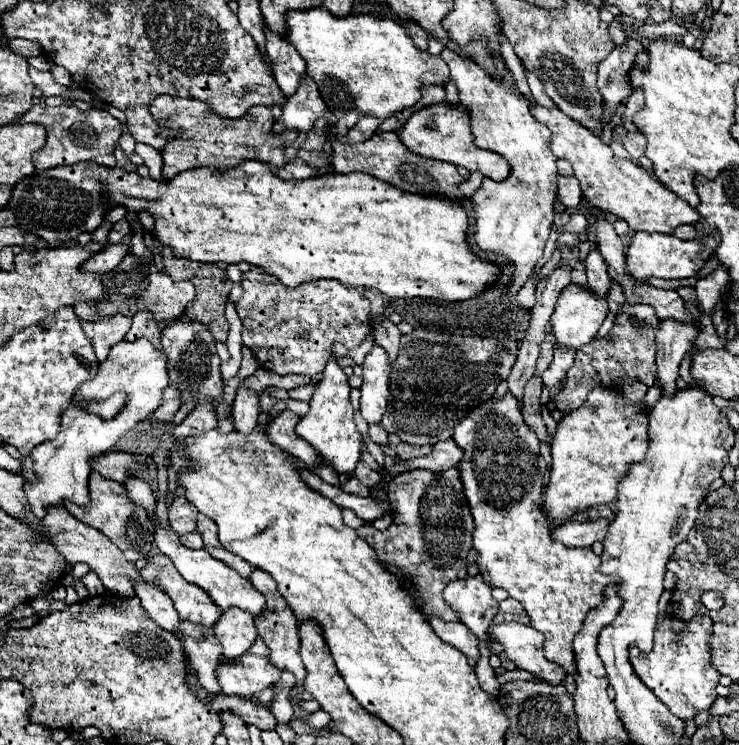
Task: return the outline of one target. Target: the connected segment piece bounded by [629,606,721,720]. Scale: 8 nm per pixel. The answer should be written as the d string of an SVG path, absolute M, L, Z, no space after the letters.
M667 606L667 618L661 626L655 630L655 646L649 654L643 654L637 648L629 648L629 662L635 670L635 674L641 678L641 682L681 720L691 720L701 710L709 710L713 700L717 698L715 688L719 684L721 674L711 666L711 632L713 622L705 614L697 614L691 624L679 632L673 634L669 626L669 612L671 606Z

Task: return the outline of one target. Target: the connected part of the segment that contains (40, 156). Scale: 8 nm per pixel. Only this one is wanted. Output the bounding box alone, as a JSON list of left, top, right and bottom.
[15,104,121,170]

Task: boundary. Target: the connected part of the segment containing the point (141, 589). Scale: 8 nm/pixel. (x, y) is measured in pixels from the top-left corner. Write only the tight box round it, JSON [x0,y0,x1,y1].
[135,582,181,640]

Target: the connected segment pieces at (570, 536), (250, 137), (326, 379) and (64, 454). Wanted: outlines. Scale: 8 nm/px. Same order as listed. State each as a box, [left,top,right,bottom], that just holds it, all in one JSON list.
[[551,520,609,546],[149,96,295,180],[295,358,363,476],[23,338,167,518]]

